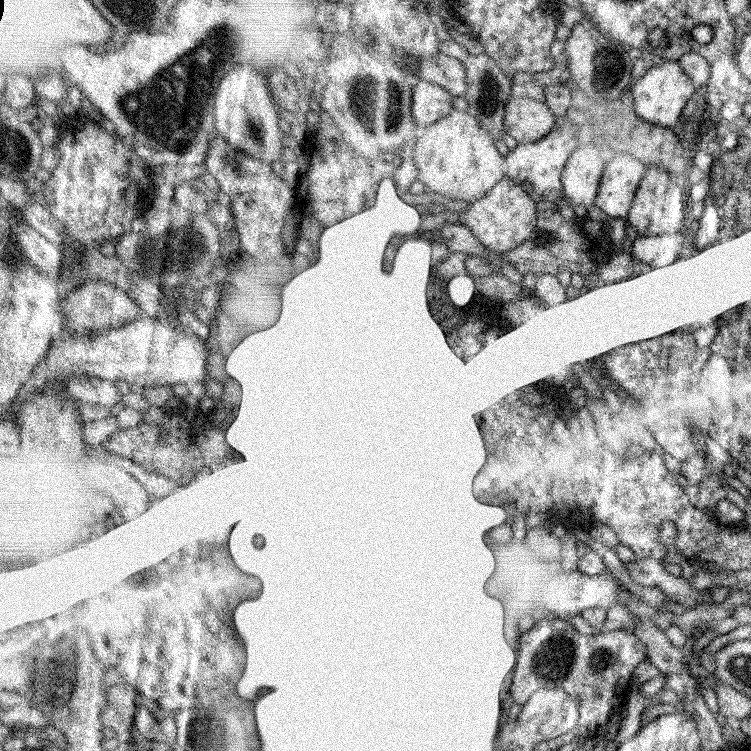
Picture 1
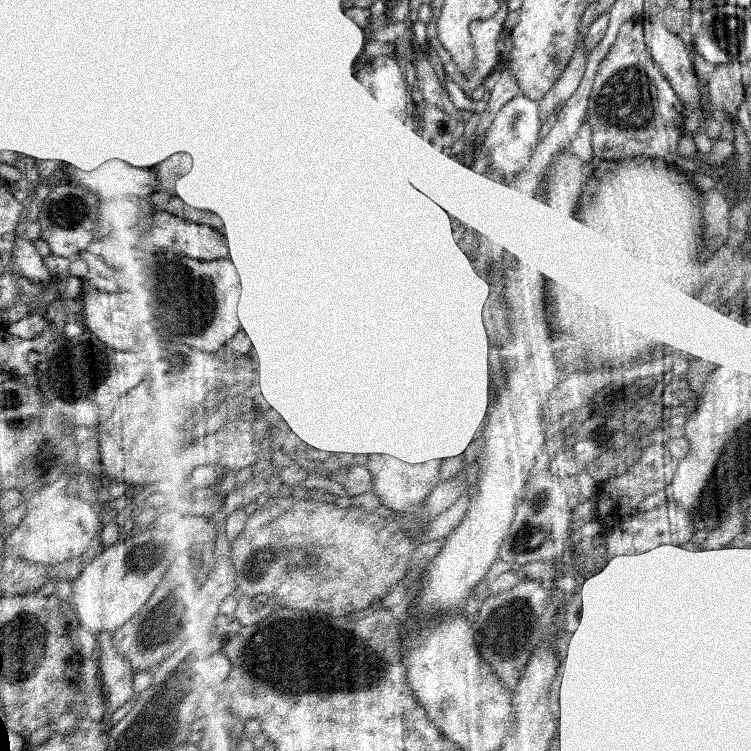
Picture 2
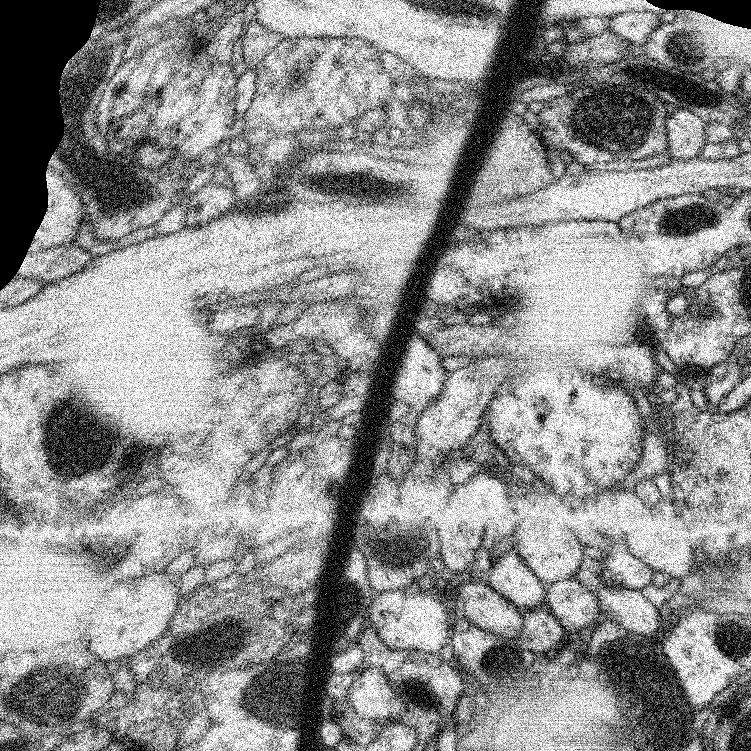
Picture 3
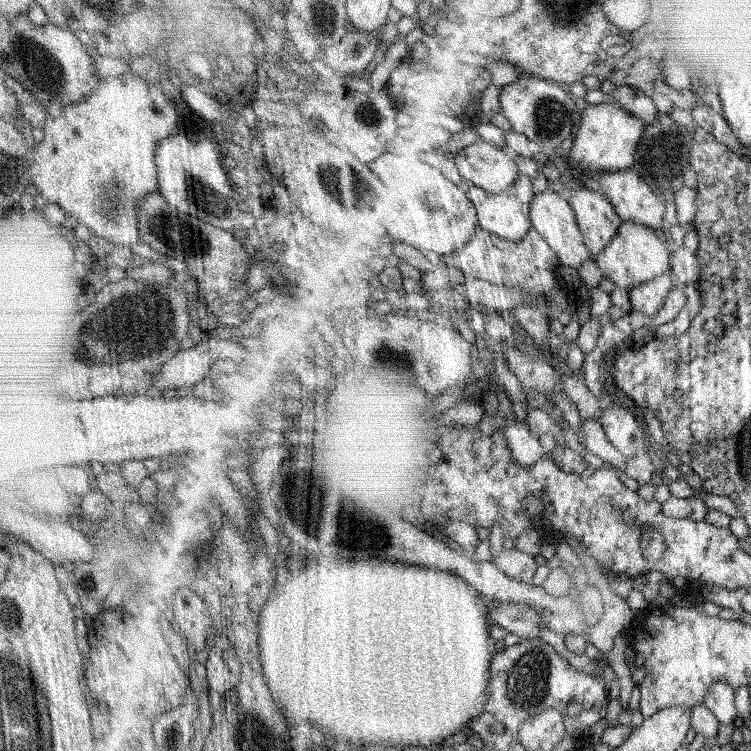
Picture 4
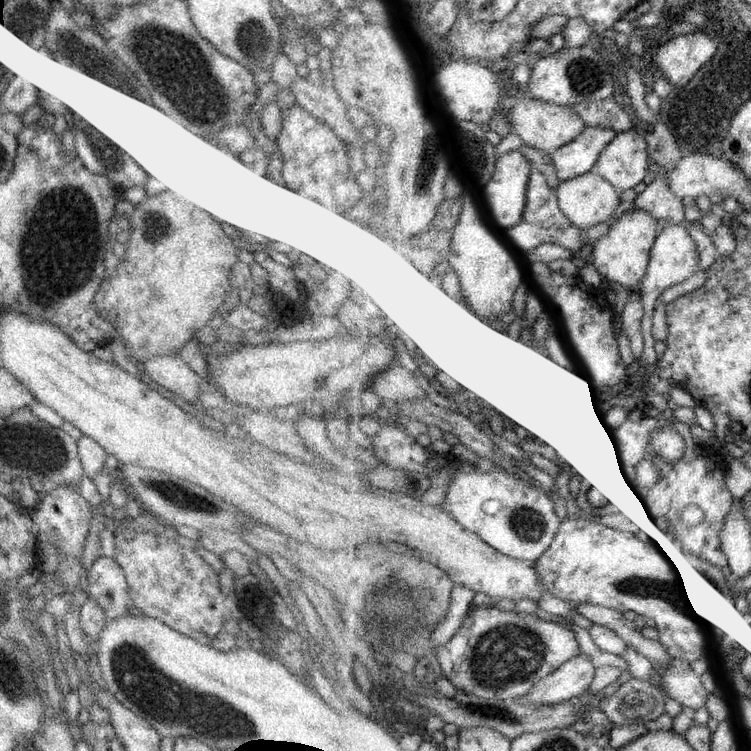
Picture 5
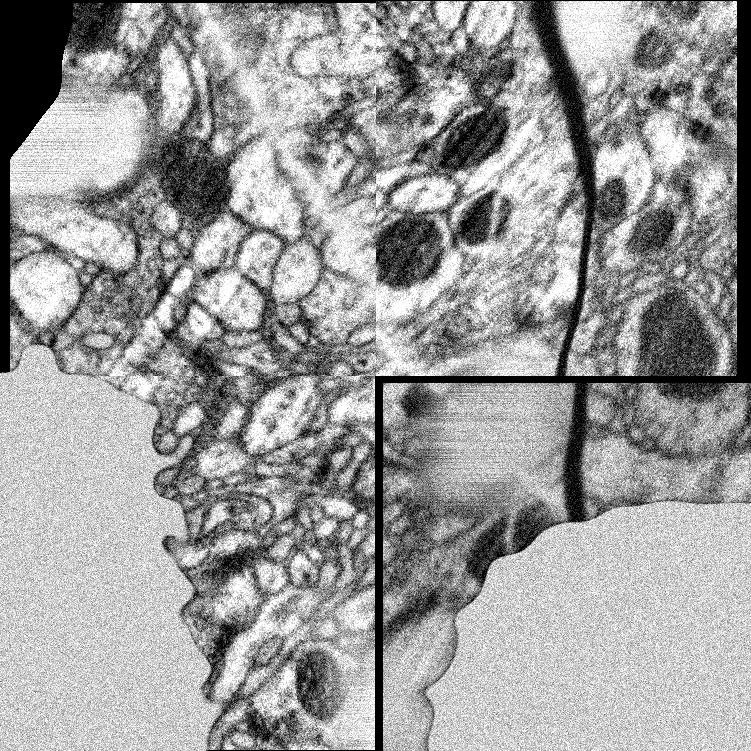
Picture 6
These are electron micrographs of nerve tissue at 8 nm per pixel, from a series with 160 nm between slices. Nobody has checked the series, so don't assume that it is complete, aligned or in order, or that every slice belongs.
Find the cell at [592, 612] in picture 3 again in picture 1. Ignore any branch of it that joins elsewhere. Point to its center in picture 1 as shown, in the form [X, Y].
[624, 175]

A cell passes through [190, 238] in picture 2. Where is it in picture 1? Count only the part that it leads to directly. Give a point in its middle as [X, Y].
[538, 166]

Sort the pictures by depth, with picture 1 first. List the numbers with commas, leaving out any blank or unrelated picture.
1, 4, 6, 2, 5, 3

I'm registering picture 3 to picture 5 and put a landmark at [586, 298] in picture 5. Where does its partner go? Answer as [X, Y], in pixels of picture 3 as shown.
[591, 470]

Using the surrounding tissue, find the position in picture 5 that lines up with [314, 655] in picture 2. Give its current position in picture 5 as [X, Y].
[54, 281]

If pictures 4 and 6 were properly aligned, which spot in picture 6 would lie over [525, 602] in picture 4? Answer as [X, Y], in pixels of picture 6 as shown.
[327, 599]

